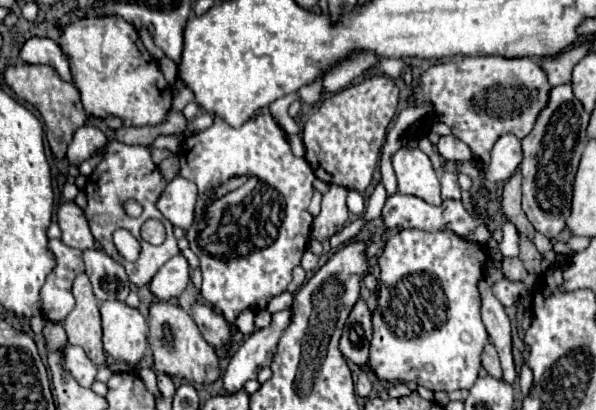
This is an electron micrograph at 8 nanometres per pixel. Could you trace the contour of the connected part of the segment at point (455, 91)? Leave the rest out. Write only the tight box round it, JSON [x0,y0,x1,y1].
[408,56,550,162]

